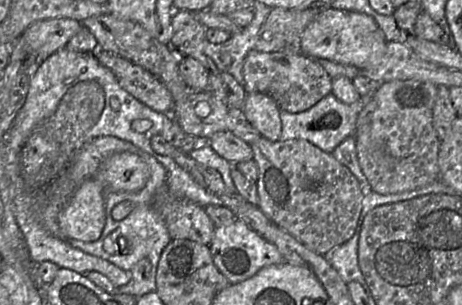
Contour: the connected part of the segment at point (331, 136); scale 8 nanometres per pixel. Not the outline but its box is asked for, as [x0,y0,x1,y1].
[278,81,381,153]

